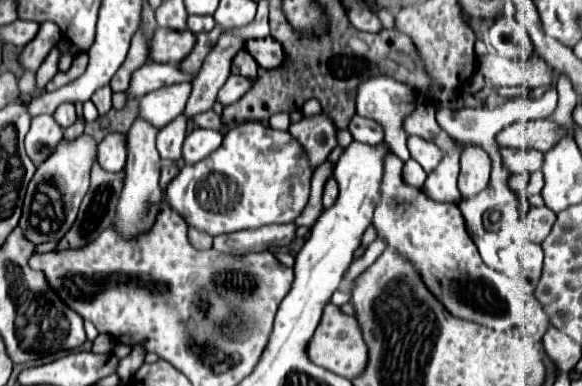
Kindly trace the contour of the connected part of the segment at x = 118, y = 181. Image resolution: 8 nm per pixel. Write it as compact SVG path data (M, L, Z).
M94 164L94 170L90 172L90 190L86 192L82 204L80 204L80 212L76 222L72 224L72 228L66 232L66 236L58 242L56 252L58 250L70 250L70 248L80 248L90 244L94 238L98 238L98 234L102 234L102 230L106 230L106 226L110 226L112 218L114 218L114 210L120 198L120 190L122 190L122 180L124 180L124 172L118 174L108 174L104 172L98 164Z

